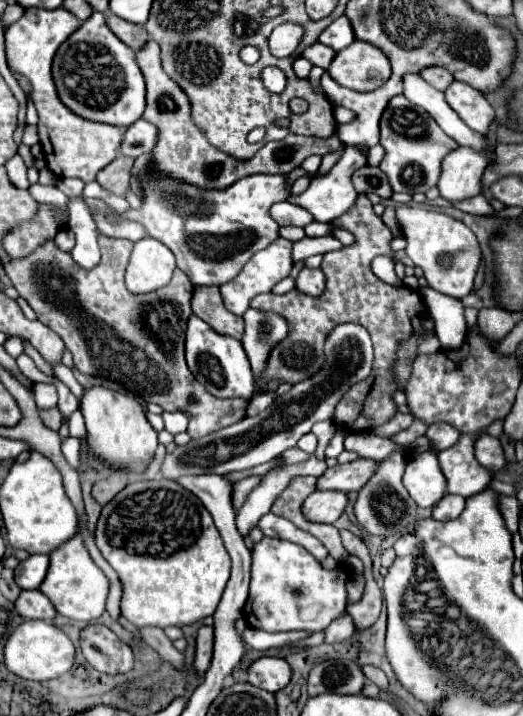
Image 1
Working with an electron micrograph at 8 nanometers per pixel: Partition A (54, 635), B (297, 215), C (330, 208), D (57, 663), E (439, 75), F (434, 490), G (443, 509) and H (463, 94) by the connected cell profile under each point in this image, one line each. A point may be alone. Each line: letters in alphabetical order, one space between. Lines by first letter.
A D
B
C
E
F
G
H

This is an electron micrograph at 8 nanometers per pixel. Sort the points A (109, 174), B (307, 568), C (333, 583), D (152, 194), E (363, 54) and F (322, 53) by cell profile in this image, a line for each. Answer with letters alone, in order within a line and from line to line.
A
B C
D
E
F

